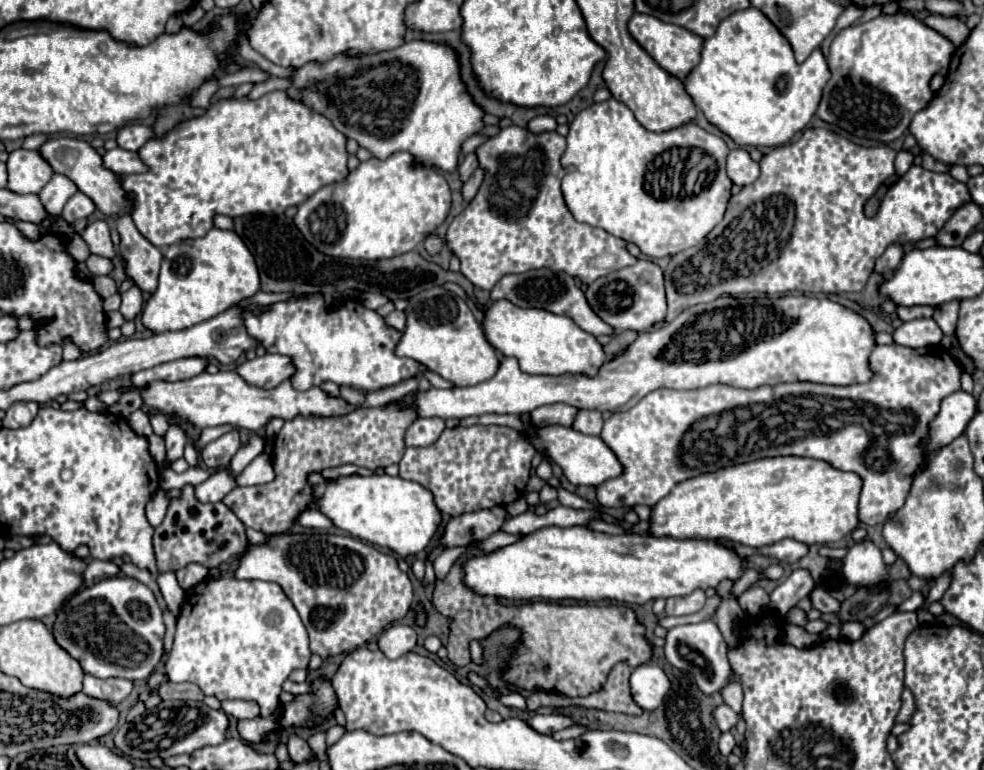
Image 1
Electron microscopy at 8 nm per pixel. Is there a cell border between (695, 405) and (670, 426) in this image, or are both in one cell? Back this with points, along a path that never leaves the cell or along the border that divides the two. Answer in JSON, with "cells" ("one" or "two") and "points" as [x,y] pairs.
{"cells":"one","points":[[671,432]]}

